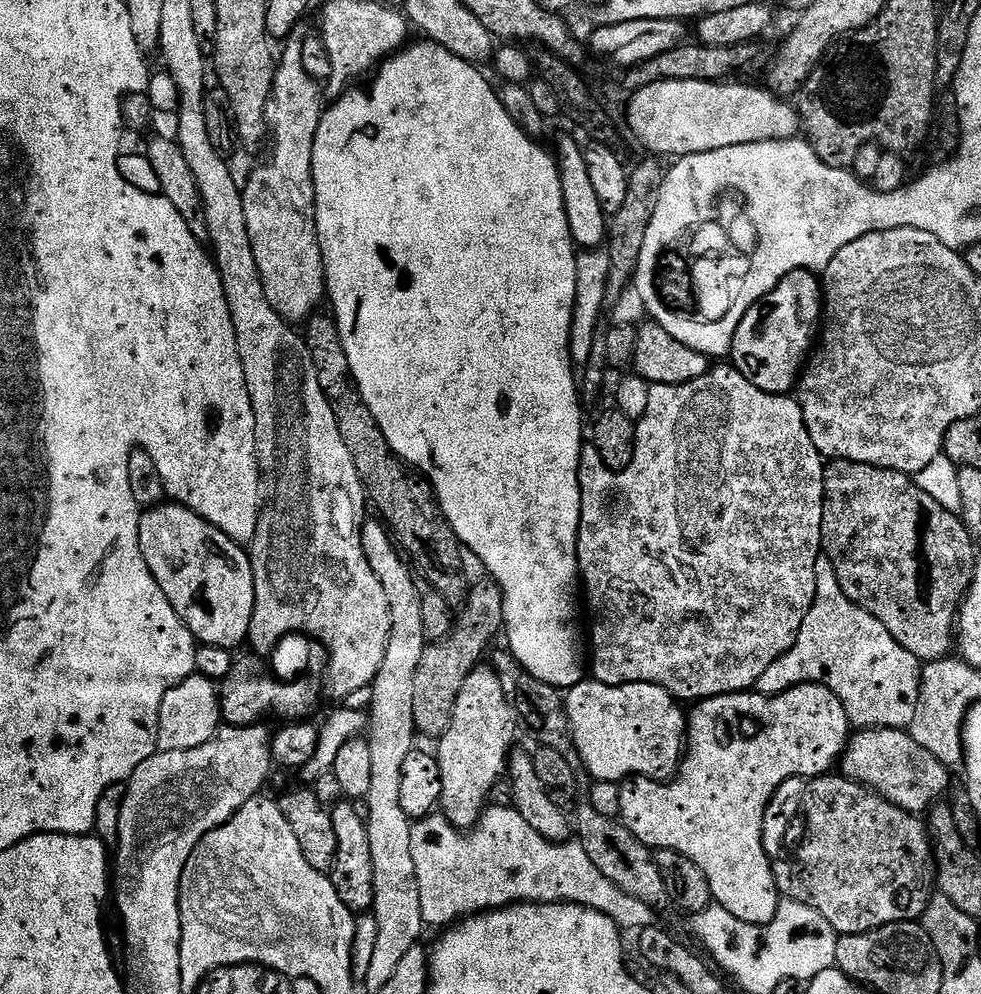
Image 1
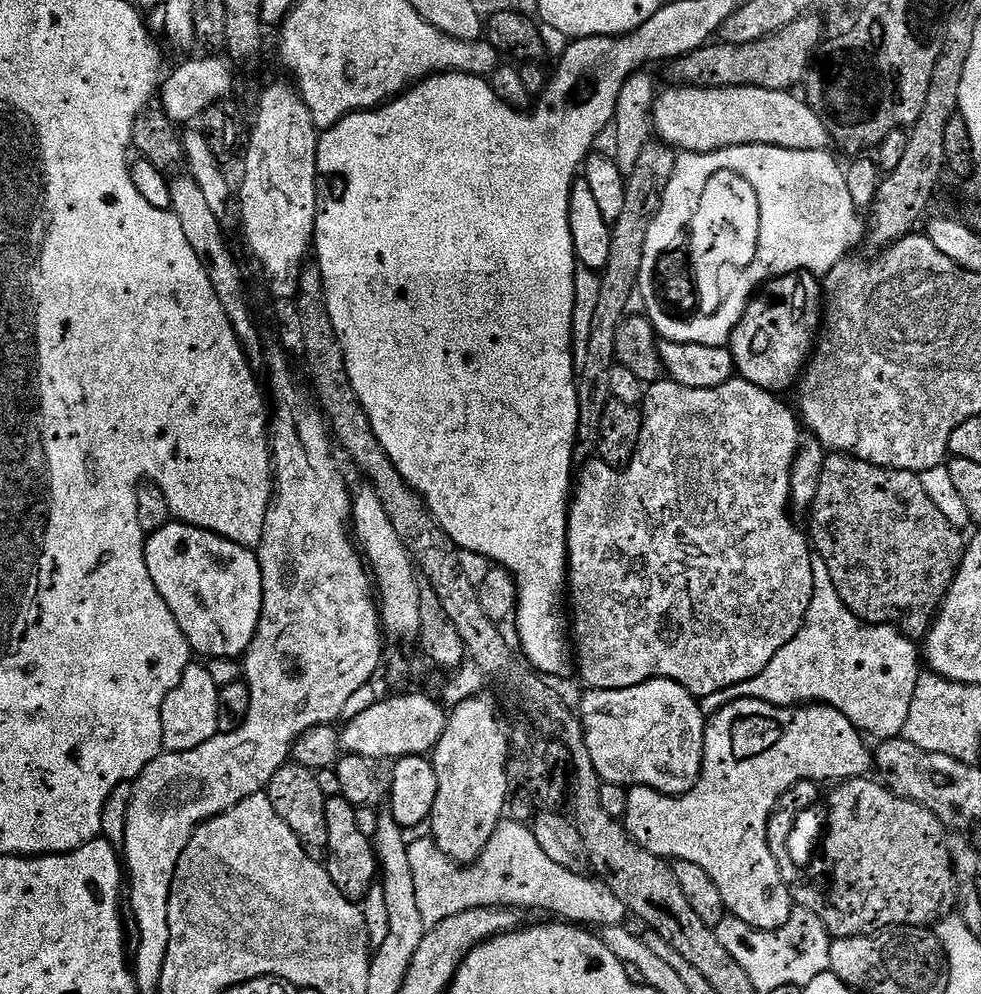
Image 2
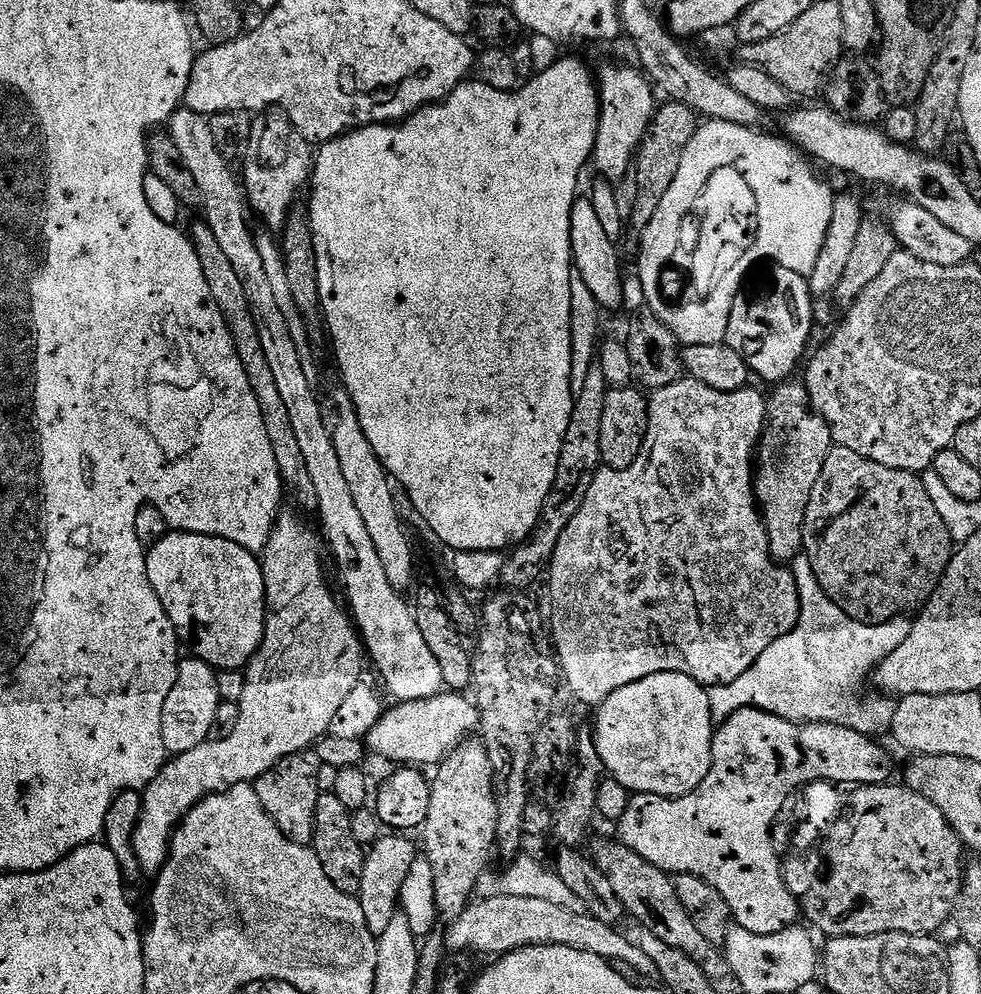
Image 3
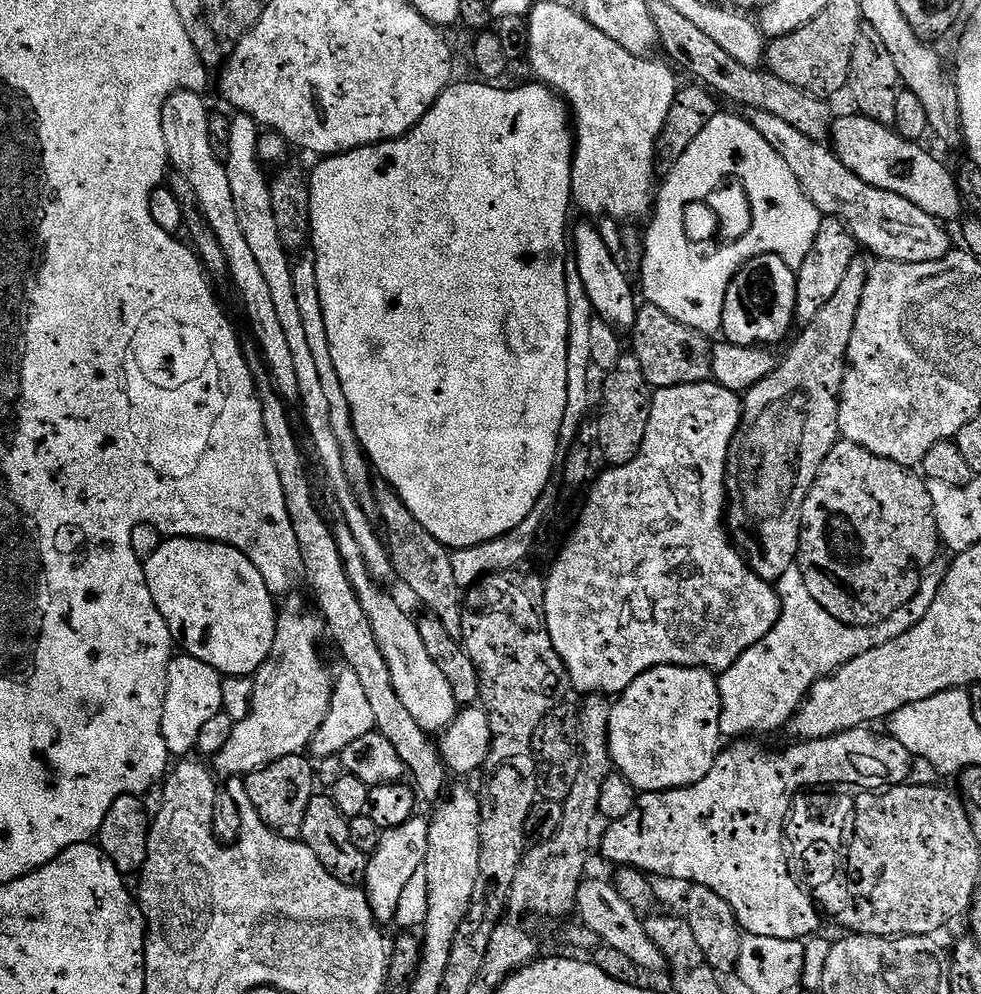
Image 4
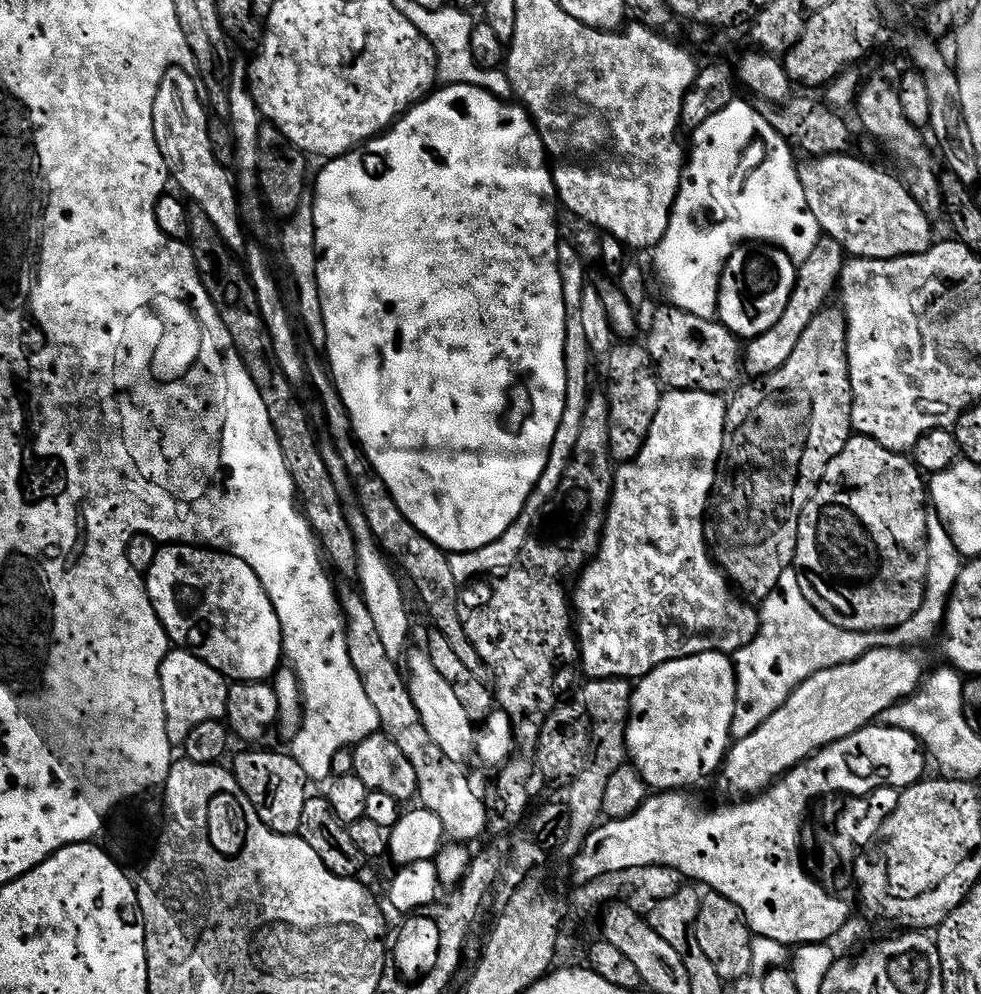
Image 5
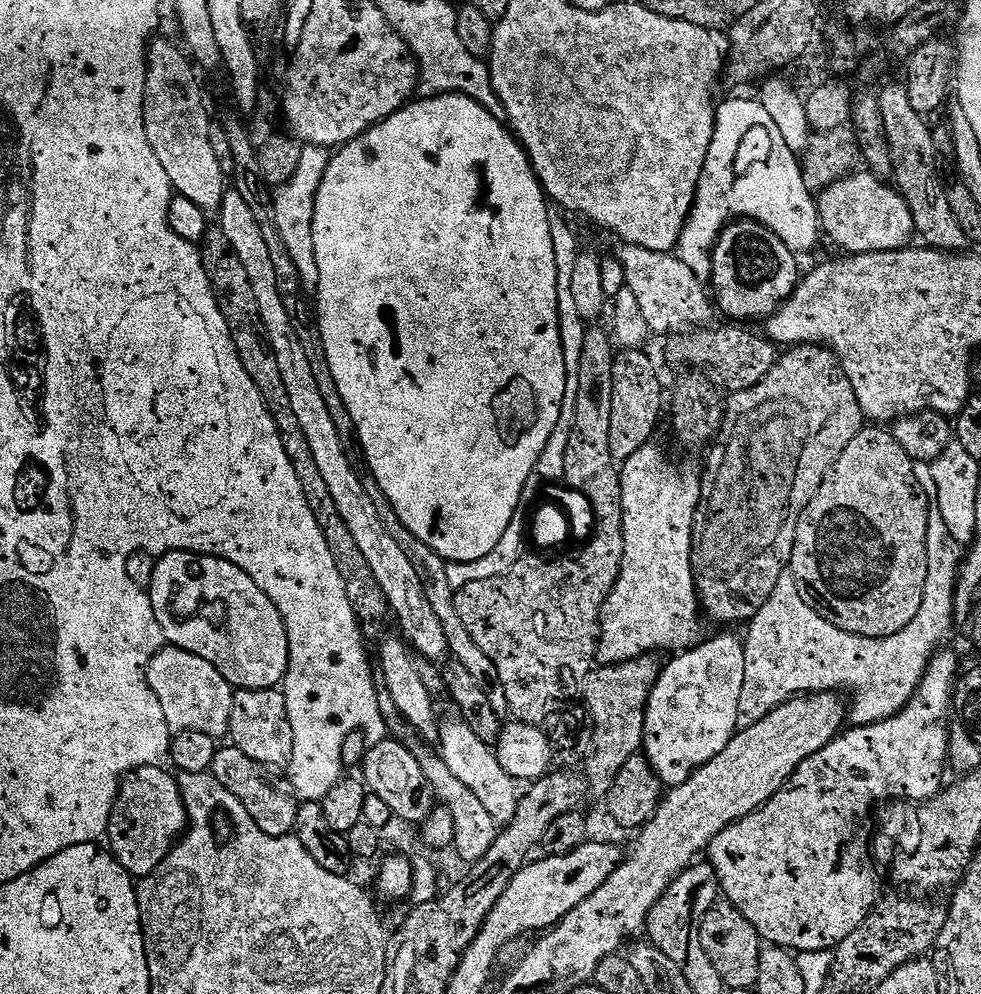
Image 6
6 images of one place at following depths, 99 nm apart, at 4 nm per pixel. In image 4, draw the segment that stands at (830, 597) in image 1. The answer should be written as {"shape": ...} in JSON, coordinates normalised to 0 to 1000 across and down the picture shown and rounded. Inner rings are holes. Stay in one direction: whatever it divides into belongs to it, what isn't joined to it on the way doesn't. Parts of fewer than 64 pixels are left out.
{"shape":[[[955,561],[943,573],[932,603],[924,606],[919,614],[891,632],[872,632],[870,628],[854,626],[854,622],[830,606],[830,598],[826,598],[814,569],[801,573],[793,585],[795,624],[789,634],[785,634],[777,646],[765,650],[748,670],[733,677],[735,737],[739,741],[746,740],[742,742],[762,742],[771,738],[767,736],[791,736],[798,728],[800,731],[832,685],[847,680],[862,666],[883,658],[883,654],[891,654],[940,626],[960,590],[963,574],[963,564]]]}

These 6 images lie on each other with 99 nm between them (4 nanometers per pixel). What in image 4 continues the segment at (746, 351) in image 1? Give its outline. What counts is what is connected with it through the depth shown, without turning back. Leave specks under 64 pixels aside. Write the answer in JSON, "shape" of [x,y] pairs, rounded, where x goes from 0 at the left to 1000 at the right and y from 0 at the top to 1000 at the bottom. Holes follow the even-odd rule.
{"shape":[[[788,254],[760,263],[750,273],[738,301],[734,325],[737,341],[757,350],[788,348],[806,332],[810,322],[811,276],[807,267]]]}

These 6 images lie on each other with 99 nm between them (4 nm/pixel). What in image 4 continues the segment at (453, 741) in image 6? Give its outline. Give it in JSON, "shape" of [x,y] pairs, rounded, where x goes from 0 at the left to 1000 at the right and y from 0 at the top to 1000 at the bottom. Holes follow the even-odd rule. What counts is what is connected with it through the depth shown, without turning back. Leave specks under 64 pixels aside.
{"shape":[[[347,525],[341,528],[345,553],[349,557],[349,569],[353,569],[353,577],[365,598],[365,606],[369,606],[369,614],[373,614],[373,622],[377,622],[377,630],[381,630],[381,642],[385,642],[385,650],[389,650],[389,658],[393,662],[393,670],[398,670],[398,682],[402,686],[402,694],[406,694],[406,702],[414,709],[414,714],[437,738],[452,737],[465,722],[467,709],[463,698],[459,698],[459,686],[455,686],[455,678],[442,670],[442,662],[434,655],[434,646],[430,646],[427,627],[412,617],[412,612],[396,596],[390,596],[388,589],[373,569],[373,561],[369,561],[369,549],[365,549],[365,541],[357,537],[357,529]]]}

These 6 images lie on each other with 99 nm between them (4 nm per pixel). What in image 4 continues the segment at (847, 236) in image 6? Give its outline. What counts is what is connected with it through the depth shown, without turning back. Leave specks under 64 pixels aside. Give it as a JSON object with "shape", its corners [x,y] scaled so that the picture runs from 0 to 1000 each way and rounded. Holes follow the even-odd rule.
{"shape":[[[762,109],[760,120],[785,147],[805,167],[809,179],[820,188],[820,193],[832,204],[840,217],[855,217],[863,225],[878,251],[886,249],[898,263],[914,262],[925,266],[952,264],[971,253],[972,245],[966,242],[966,233],[959,222],[953,221],[944,211],[932,207],[924,199],[898,189],[887,187],[875,179],[856,160],[847,148],[835,141],[822,139],[818,131],[809,131],[805,123],[793,119],[781,111]]]}

